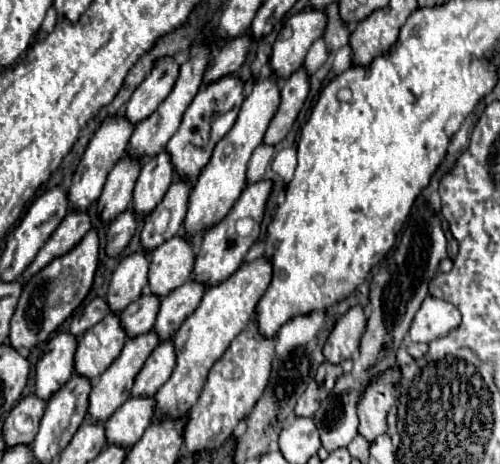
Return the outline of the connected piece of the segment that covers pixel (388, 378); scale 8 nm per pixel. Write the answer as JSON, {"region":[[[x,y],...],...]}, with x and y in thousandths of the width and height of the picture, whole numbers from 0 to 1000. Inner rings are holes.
{"region":[[[780,791],[756,804],[752,817],[736,825],[728,847],[720,851],[720,864],[712,877],[712,890],[720,903],[716,933],[736,955],[748,955],[756,938],[776,933],[772,894],[792,873],[800,817],[804,817],[804,800],[792,791]]]}

